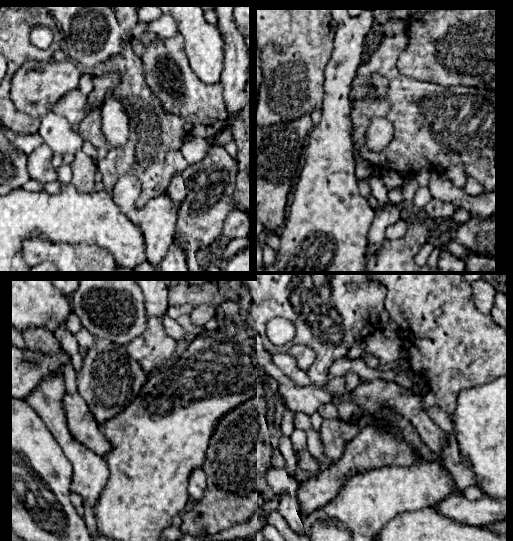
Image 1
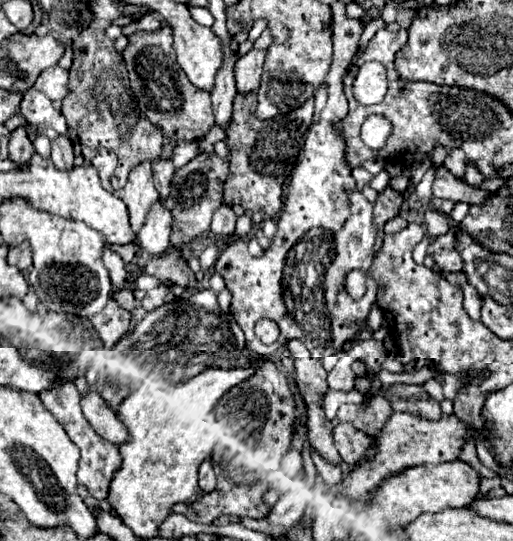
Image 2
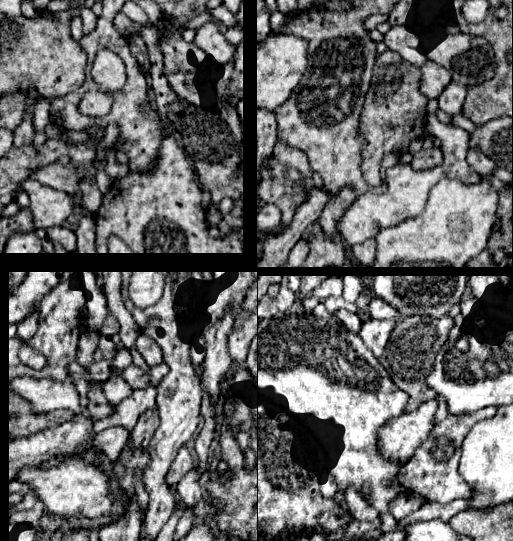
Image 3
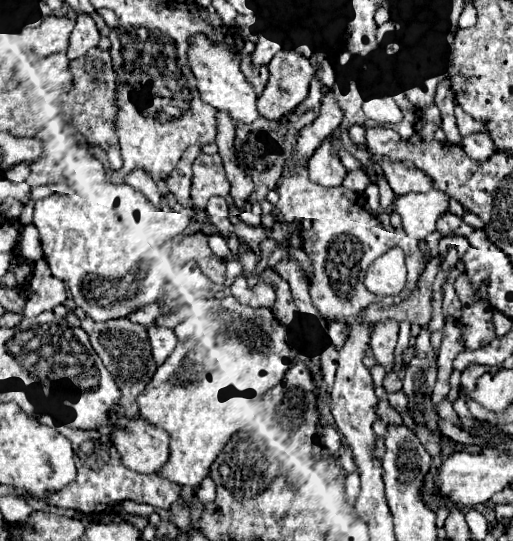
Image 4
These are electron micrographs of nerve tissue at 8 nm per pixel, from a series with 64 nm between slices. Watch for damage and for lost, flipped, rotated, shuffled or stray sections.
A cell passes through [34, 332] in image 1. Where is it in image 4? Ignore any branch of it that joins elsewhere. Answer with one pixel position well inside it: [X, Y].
[10, 298]

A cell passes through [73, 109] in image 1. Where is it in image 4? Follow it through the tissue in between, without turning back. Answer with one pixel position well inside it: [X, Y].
[56, 67]

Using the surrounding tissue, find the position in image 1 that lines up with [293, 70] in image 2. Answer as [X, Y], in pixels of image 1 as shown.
[293, 76]

